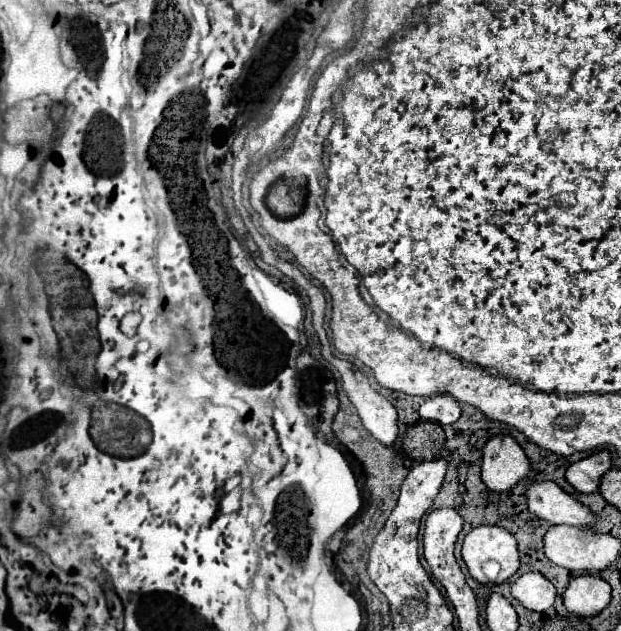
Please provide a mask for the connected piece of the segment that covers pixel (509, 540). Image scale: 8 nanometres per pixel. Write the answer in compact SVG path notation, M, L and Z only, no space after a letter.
M480 525L472 529L462 543L462 557L470 569L470 575L486 585L500 584L510 579L520 567L516 539L512 537L512 533L508 533L504 527L498 525Z

